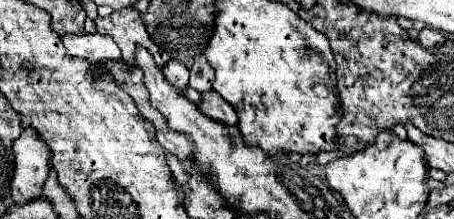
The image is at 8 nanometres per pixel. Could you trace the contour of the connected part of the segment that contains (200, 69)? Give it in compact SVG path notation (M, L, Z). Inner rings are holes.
M202 54L196 56L194 66L190 68L190 86L196 88L198 92L210 90L212 80L214 80L214 70L210 70L210 64L206 62L206 58Z

